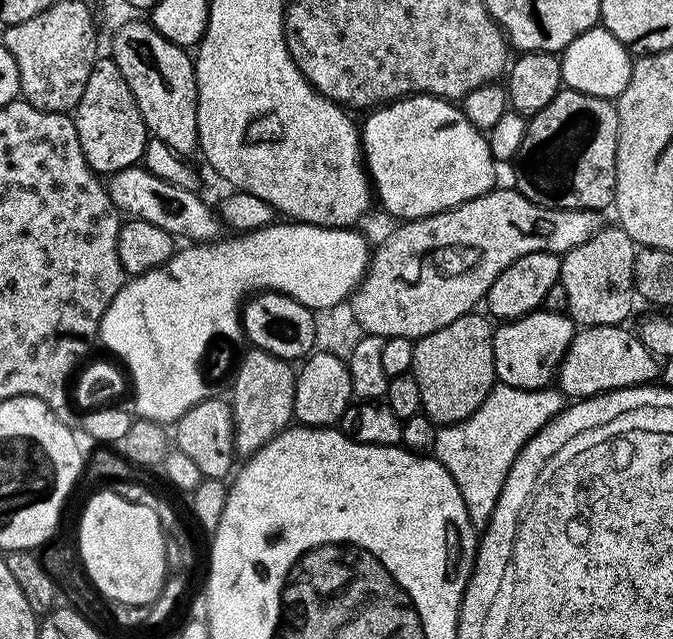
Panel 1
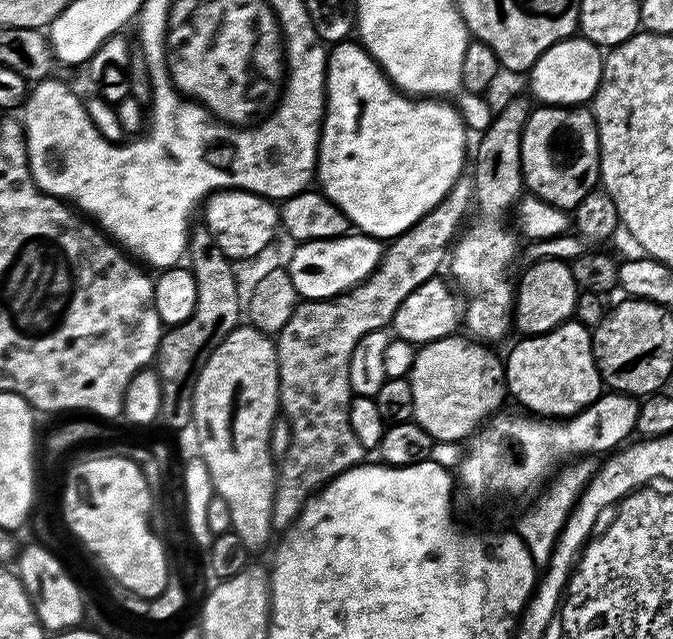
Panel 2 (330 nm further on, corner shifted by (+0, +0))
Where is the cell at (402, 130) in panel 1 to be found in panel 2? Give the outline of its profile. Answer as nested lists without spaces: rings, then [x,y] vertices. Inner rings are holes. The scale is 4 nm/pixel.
[[[345,38],[333,43],[328,48],[328,82],[326,85],[326,99],[324,101],[324,123],[320,129],[320,150],[318,153],[318,180],[319,187],[328,199],[344,211],[345,216],[353,225],[356,224],[361,233],[379,234],[381,237],[395,238],[405,229],[414,226],[421,217],[425,216],[438,202],[442,202],[444,195],[454,186],[454,182],[460,179],[464,168],[464,147],[468,144],[469,133],[466,131],[463,116],[451,103],[445,102],[440,98],[413,98],[405,94],[385,76],[380,65],[372,59],[372,55],[364,49],[363,44],[352,38]]]

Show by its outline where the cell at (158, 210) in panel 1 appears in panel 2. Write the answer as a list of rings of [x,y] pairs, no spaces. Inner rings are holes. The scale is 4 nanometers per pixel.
[[[345,234],[323,240],[306,240],[295,245],[296,249],[292,252],[292,265],[288,264],[286,269],[292,277],[297,293],[304,295],[305,292],[309,301],[327,301],[337,294],[344,294],[355,289],[357,285],[368,280],[376,272],[380,267],[385,245],[368,234],[352,235]]]

